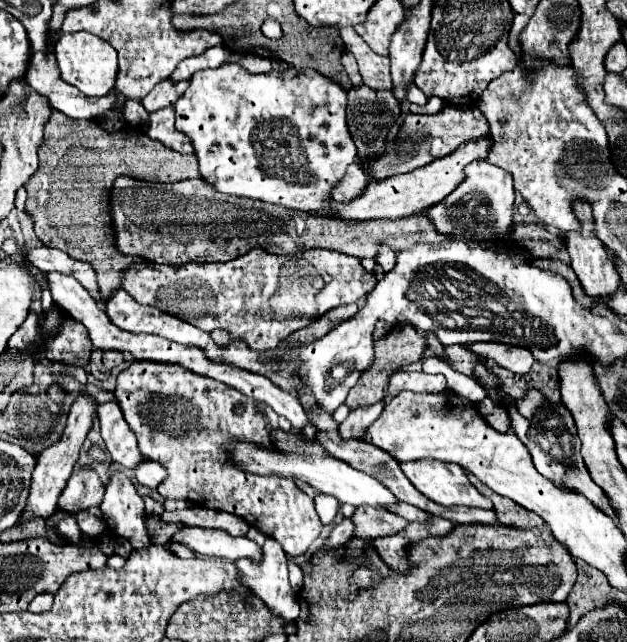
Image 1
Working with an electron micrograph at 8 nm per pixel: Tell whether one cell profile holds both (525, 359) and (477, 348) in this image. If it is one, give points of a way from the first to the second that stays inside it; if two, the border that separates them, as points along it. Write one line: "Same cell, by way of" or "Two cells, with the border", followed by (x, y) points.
Same cell, by way of (501, 357)

